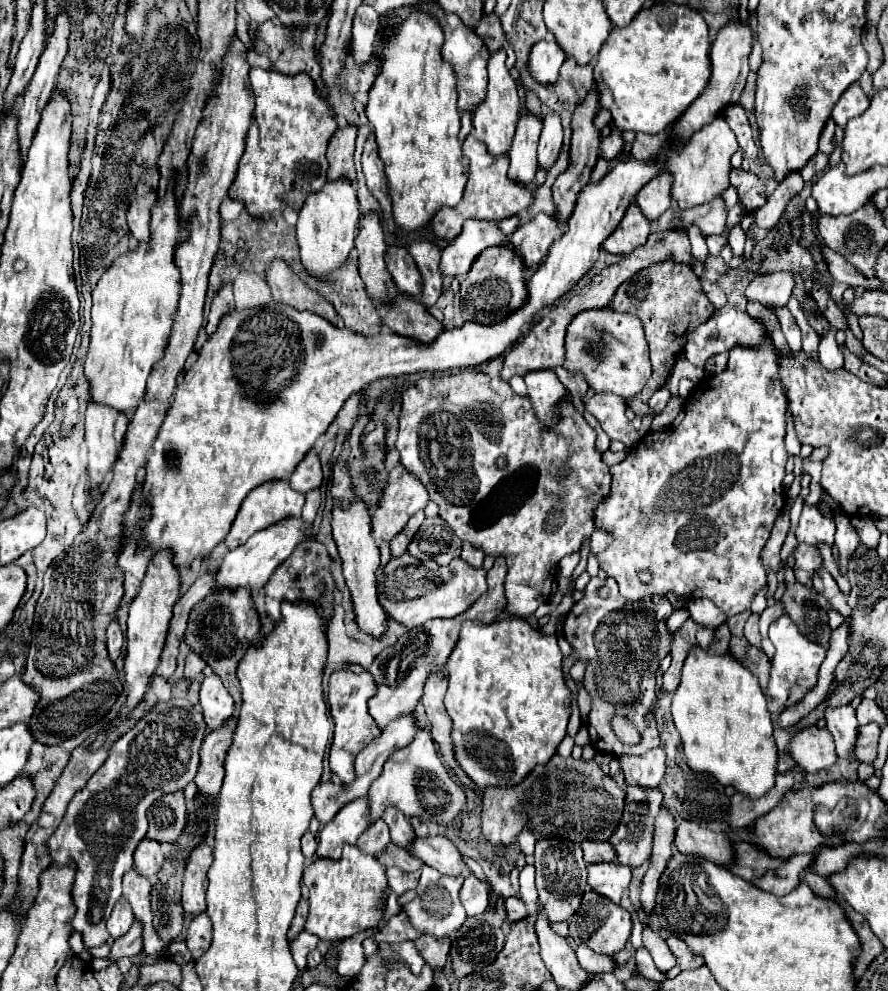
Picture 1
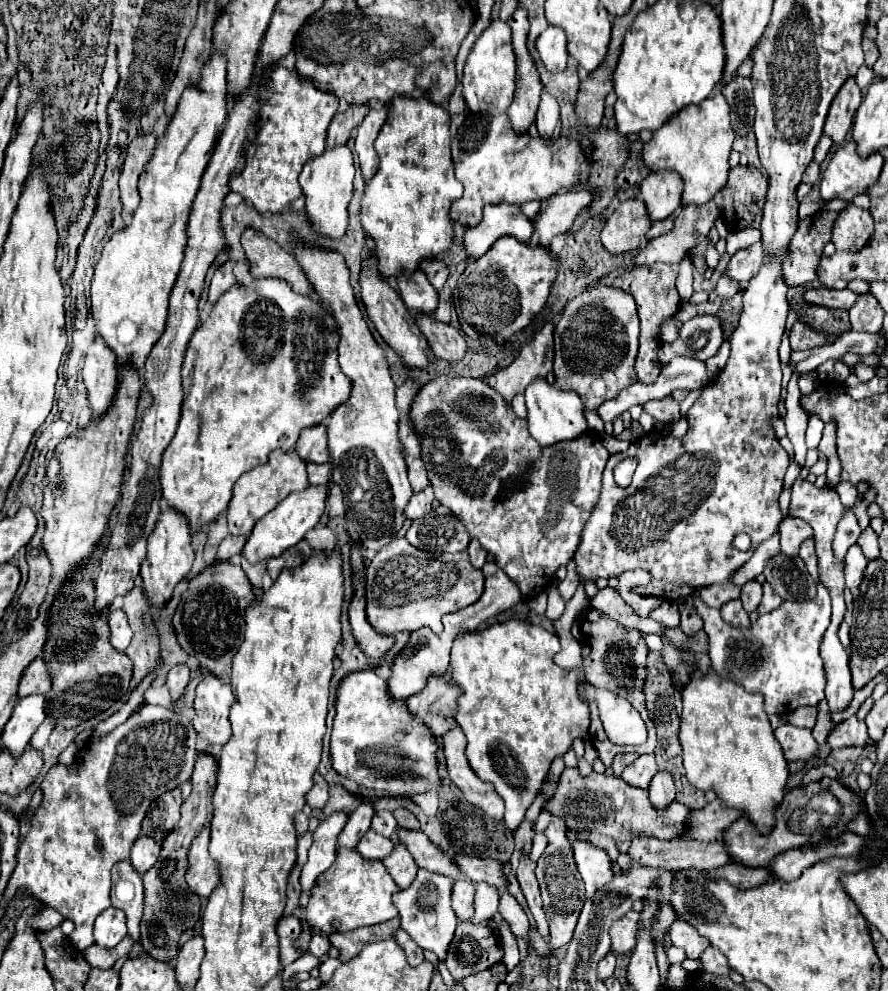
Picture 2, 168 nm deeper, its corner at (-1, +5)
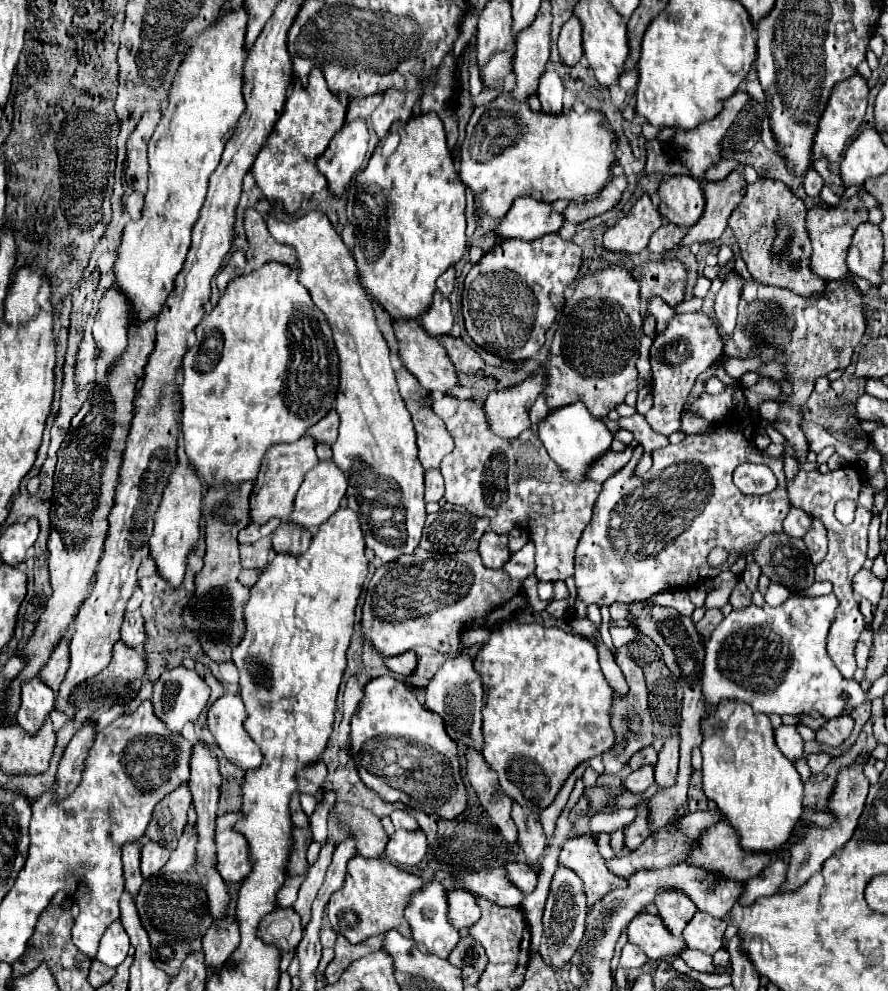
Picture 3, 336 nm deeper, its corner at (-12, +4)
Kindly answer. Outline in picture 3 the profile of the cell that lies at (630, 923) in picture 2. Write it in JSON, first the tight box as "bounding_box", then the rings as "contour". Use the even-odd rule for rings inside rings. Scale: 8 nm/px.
{"bounding_box":[628,914,686,960],"contour":[[[638,914],[628,926],[628,942],[638,946],[648,958],[662,960],[670,954],[678,954],[686,948],[682,938],[668,934],[664,922],[652,914]]]}

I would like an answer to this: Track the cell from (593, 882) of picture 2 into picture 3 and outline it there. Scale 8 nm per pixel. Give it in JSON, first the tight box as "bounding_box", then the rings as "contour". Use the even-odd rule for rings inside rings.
{"bounding_box":[560,836,626,910],"contour":[[[578,836],[578,838],[572,838],[562,846],[560,864],[572,868],[582,878],[590,910],[590,906],[598,902],[602,894],[618,886],[626,886],[626,880],[608,870],[606,860],[600,856],[598,844],[592,836]]]}

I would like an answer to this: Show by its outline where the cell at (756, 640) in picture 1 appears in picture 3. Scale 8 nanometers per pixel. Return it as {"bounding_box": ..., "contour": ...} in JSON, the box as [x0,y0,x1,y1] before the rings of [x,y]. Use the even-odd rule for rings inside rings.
{"bounding_box":[742,562,760,592],"contour":[[[754,562],[754,564],[746,566],[746,570],[744,570],[744,574],[742,574],[742,580],[744,580],[744,584],[748,586],[750,592],[756,592],[756,590],[758,590],[758,576],[760,576],[758,564]],[[746,570],[748,570],[748,572],[746,572]]]}

